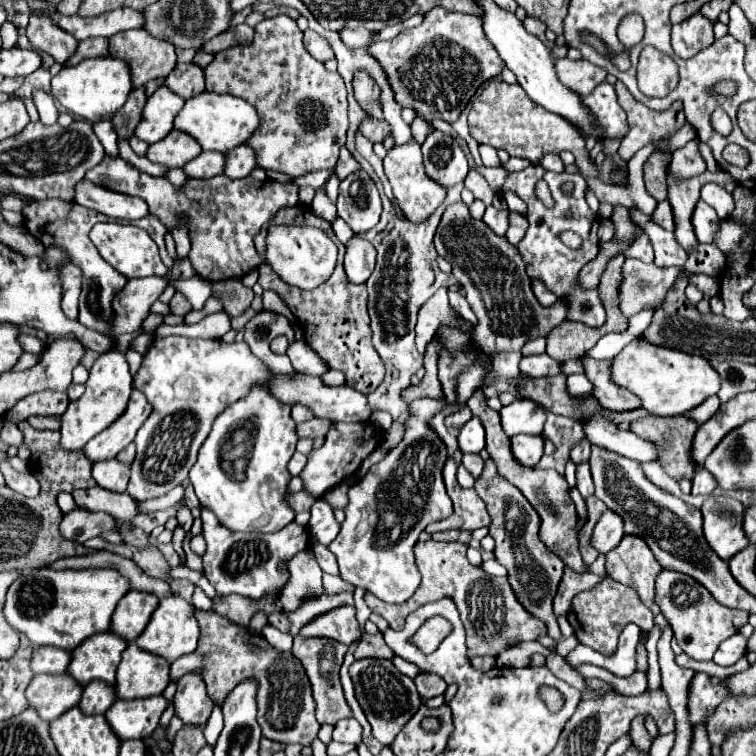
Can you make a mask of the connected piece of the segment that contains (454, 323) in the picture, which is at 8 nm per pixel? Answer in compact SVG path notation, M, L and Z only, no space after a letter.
M439 287L437 293L427 299L427 303L421 307L419 311L419 321L417 321L417 337L415 337L415 343L417 343L417 349L419 353L423 353L423 349L427 347L429 339L435 335L435 331L445 325L445 327L451 327L451 329L461 329L461 331L469 331L473 325L471 321L463 319L447 301L447 289L445 287Z

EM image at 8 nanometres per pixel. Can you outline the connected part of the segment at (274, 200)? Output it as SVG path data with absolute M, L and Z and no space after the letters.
M105 155L101 165L89 169L85 179L97 181L97 183L105 185L107 189L113 189L113 191L119 191L119 193L125 193L125 195L141 197L149 205L149 213L161 217L169 229L177 226L180 216L183 216L190 230L191 251L189 251L189 261L191 261L193 269L197 271L197 275L207 279L207 281L243 277L253 267L259 267L263 263L263 259L255 251L255 245L253 245L255 235L259 235L261 225L269 223L277 215L279 209L291 207L293 203L297 203L297 191L299 191L293 183L279 183L279 181L271 181L271 179L255 181L251 177L229 179L225 175L217 175L217 177L211 177L211 179L192 179L192 183L187 183L183 189L175 189L169 179L151 177L151 175L139 171L137 167L133 167L129 161L121 159L119 155Z

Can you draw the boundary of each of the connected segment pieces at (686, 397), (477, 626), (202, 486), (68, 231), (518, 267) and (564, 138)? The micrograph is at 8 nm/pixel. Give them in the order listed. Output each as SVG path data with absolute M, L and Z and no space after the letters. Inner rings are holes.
M635 339L611 361L611 379L637 395L653 415L683 415L719 391L719 375L707 359Z
M425 541L415 545L415 557L417 557L417 569L421 573L421 585L409 597L405 603L385 603L371 593L365 595L367 605L373 613L379 613L387 619L389 627L395 631L401 631L405 625L405 619L409 613L413 613L417 607L439 601L443 597L453 599L455 607L459 609L463 627L467 631L467 653L469 657L477 655L491 655L497 657L501 651L505 651L511 645L517 645L521 641L537 641L541 635L547 635L547 627L543 621L537 621L531 617L521 603L515 599L507 577L491 577L481 571L481 567L475 567L467 561L467 545L463 543L437 543L437 541Z
M253 387L249 397L231 403L217 417L209 437L205 439L205 445L201 447L197 463L189 473L189 479L195 487L201 505L205 509L211 509L217 515L219 523L231 531L273 533L283 529L295 517L293 509L283 501L283 495L287 493L287 483L291 479L287 463L295 453L295 443L297 435L295 435L295 423L291 419L291 406L273 399L273 396L264 389Z
M25 199L21 215L23 215L23 225L27 227L27 231L37 241L41 241L45 249L51 249L51 247L63 249L67 253L69 261L83 271L81 297L79 297L79 323L83 323L85 327L95 329L103 335L109 335L111 299L125 287L127 277L117 273L109 263L105 263L89 239L91 227L99 221L105 221L105 217L83 205L77 205L75 201L63 201L63 199L47 199L47 201ZM39 227L41 227L41 231L39 231ZM59 231L61 231L61 235L59 235ZM47 243L53 243L53 245L47 245Z
M465 203L449 205L441 217L435 233L437 253L451 261L453 275L463 287L463 293L477 315L477 325L471 333L471 345L483 355L499 351L519 351L527 341L547 337L567 317L567 299L557 299L551 307L543 307L529 285L529 275L519 257L517 247L509 245L505 237L495 235L483 221L473 219Z
M499 79L487 81L469 111L469 129L479 143L487 143L495 149L505 149L511 157L529 159L531 163L537 163L541 159L541 153L559 153L567 149L575 155L575 165L583 177L599 179L599 165L591 159L581 131L561 115L533 103L519 83L509 85Z

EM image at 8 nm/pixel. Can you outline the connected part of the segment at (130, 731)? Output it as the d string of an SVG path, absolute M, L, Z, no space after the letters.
M163 695L149 697L145 701L115 701L107 709L105 717L113 733L121 741L145 739L159 725L165 707L167 707L167 699Z

